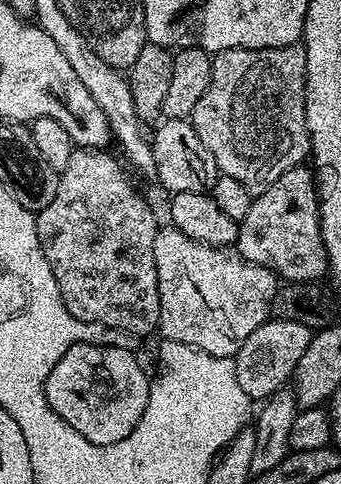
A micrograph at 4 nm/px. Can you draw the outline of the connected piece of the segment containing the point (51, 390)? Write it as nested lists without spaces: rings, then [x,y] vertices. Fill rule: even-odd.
[[[79,343],[66,353],[50,369],[50,377],[46,377],[44,396],[54,409],[58,417],[62,417],[65,428],[82,433],[86,441],[95,445],[111,445],[116,441],[122,441],[138,425],[143,411],[146,409],[150,375],[140,368],[140,363],[131,355],[128,347],[109,347],[98,343]]]

